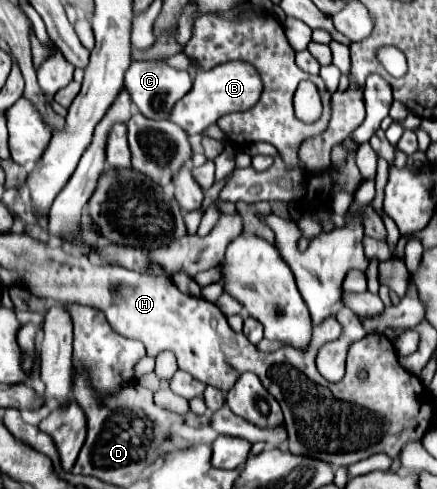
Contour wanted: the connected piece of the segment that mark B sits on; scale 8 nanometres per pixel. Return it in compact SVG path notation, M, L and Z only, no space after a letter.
M229 61L209 71L199 71L193 81L193 89L175 105L169 119L181 125L181 129L187 135L201 135L209 125L217 123L219 117L233 111L251 109L259 101L261 93L263 93L263 81L257 69L253 69L253 65L245 61Z

